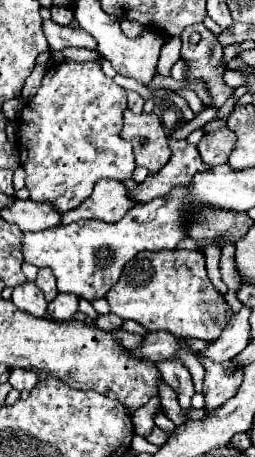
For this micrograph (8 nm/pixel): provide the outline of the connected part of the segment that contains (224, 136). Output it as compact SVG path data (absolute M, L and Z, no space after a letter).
M226 126L208 132L200 142L198 142L198 150L202 160L208 166L218 166L218 164L226 164L230 150L234 148L236 136L232 130L228 130Z

